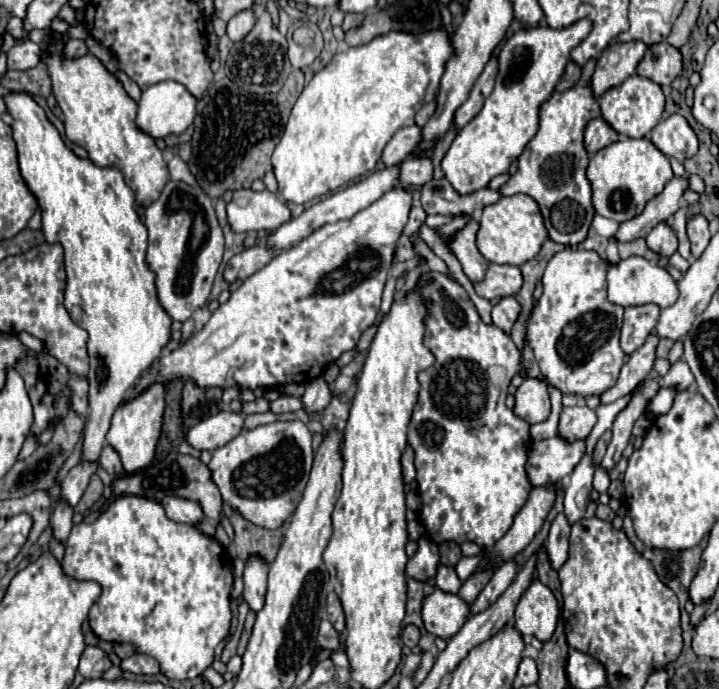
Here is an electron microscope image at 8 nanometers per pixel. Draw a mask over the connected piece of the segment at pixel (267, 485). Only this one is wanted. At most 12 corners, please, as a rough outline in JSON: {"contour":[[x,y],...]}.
{"contour":[[300,420],[244,430],[208,468],[246,520],[276,530],[312,468]]}

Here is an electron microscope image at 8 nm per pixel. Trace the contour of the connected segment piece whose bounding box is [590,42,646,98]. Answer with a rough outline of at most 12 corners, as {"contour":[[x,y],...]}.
{"contour":[[614,42],[590,78],[594,98],[632,76],[646,46]]}

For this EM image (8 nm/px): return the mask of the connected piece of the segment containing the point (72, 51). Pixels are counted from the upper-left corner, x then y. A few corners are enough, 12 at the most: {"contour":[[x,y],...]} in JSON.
{"contour":[[66,40],[64,54],[78,58],[88,52],[82,40]]}

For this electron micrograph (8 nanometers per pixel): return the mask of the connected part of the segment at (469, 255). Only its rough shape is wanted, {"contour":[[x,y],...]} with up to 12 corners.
{"contour":[[478,222],[450,238],[450,252],[470,280],[482,280],[488,260],[476,248]]}

